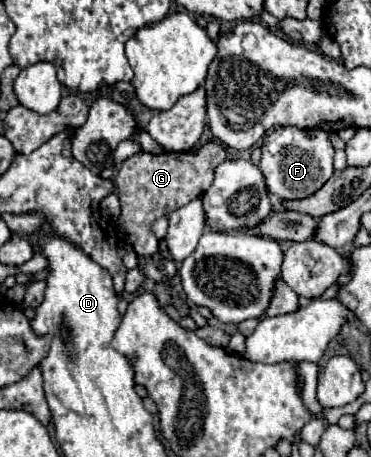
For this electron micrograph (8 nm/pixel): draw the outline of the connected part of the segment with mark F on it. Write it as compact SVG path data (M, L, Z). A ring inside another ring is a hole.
M277 128L265 136L261 146L261 170L265 174L267 190L281 200L303 200L313 196L333 174L333 146L323 130L311 130L311 136L305 130Z

